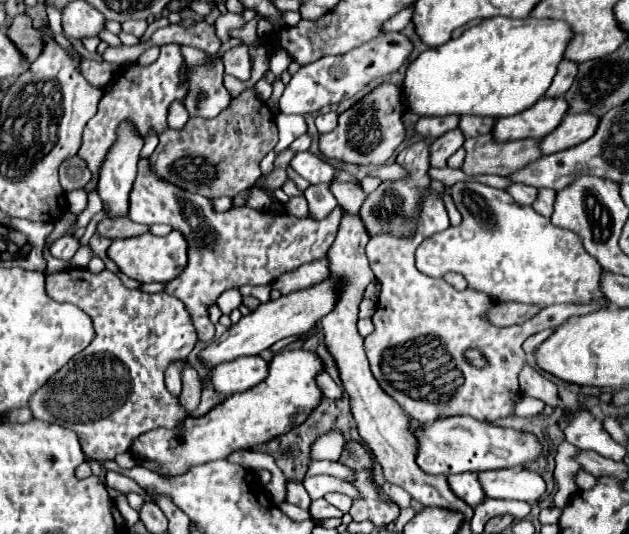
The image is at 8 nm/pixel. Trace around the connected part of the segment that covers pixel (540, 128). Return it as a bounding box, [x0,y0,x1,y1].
[493,98,567,140]

